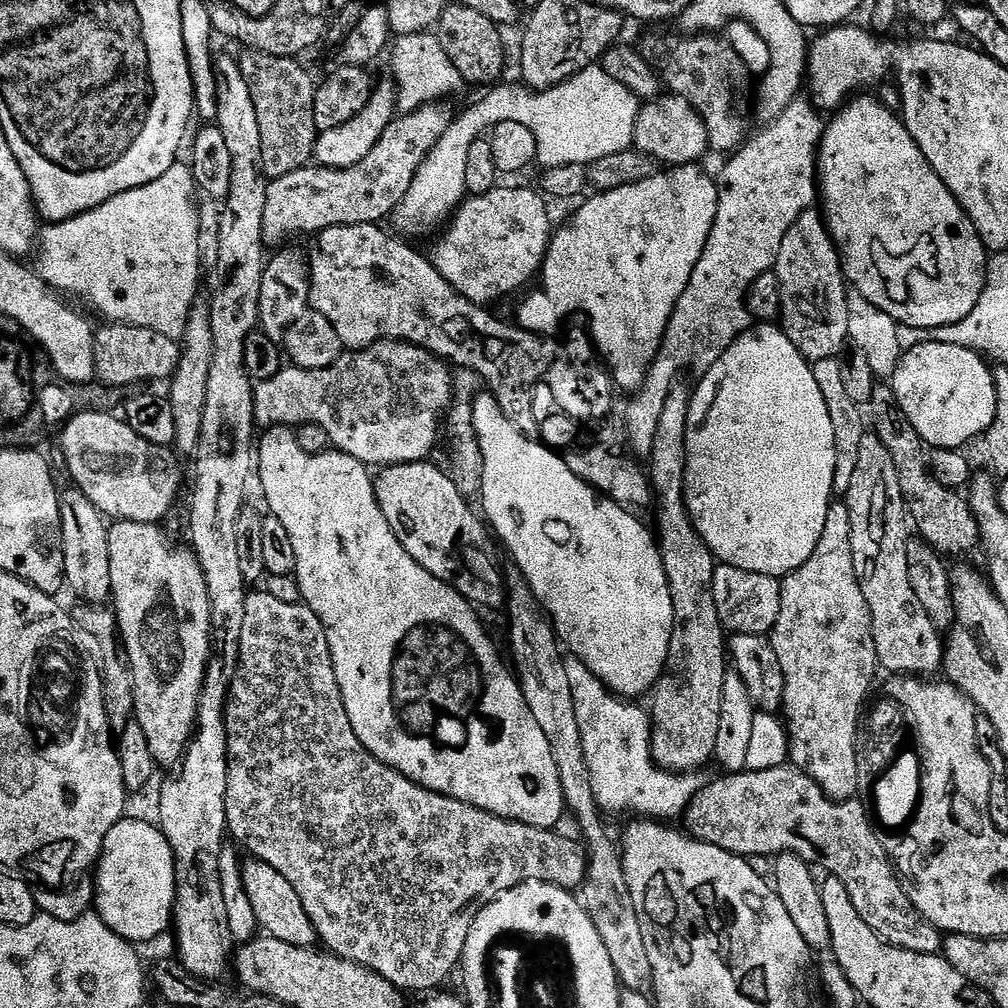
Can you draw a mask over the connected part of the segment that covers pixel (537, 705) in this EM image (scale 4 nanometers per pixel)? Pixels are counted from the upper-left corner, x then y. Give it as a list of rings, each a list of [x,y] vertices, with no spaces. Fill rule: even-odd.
[[[509,575],[506,584],[511,592],[506,604],[508,620],[512,623],[508,628],[508,640],[512,643],[511,663],[526,698],[526,706],[530,706],[534,722],[538,722],[538,730],[542,730],[546,742],[550,742],[550,754],[554,754],[554,766],[558,766],[567,811],[575,816],[586,845],[588,874],[578,889],[580,905],[586,914],[590,914],[590,922],[594,922],[610,954],[610,962],[614,962],[621,985],[630,992],[651,993],[652,971],[646,942],[642,938],[642,922],[638,922],[638,910],[634,910],[630,886],[626,886],[621,849],[617,845],[615,848],[608,837],[605,817],[590,786],[590,772],[586,770],[586,758],[582,754],[582,730],[578,730],[578,714],[574,714],[574,694],[570,694],[570,681],[566,679],[561,645],[548,617],[537,604],[536,596],[522,583],[521,577]]]

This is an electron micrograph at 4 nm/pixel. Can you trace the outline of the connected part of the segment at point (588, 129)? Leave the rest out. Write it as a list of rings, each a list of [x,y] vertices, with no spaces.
[[[602,66],[582,70],[566,82],[548,88],[544,92],[535,91],[520,82],[503,84],[485,91],[488,93],[473,108],[466,109],[461,116],[459,113],[446,130],[446,134],[442,134],[442,138],[438,138],[434,150],[430,150],[430,154],[426,156],[426,162],[422,162],[422,166],[418,166],[418,174],[414,174],[414,182],[410,182],[410,190],[406,190],[406,198],[402,198],[402,202],[390,217],[391,223],[396,223],[397,230],[401,232],[397,232],[401,237],[428,236],[431,232],[439,233],[441,231],[445,221],[466,199],[464,190],[466,154],[470,154],[470,146],[475,140],[491,133],[492,129],[502,122],[522,122],[522,126],[530,129],[530,134],[534,134],[534,138],[538,142],[536,155],[539,167],[542,166],[541,169],[544,170],[567,164],[587,166],[598,162],[598,158],[606,158],[609,154],[618,154],[622,150],[633,147],[642,101],[630,90],[626,90],[626,86],[622,86],[622,82],[610,78],[610,74],[606,74],[606,70]]]

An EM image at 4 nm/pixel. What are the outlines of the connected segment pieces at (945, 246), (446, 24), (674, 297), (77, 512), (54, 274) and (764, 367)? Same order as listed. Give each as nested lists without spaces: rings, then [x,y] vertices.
[[[860,94],[849,99],[833,115],[837,116],[830,120],[825,127],[824,139],[820,142],[818,153],[818,196],[822,204],[824,200],[822,215],[827,223],[828,232],[832,235],[832,240],[840,251],[847,283],[858,289],[867,300],[874,302],[874,306],[878,306],[878,310],[890,314],[890,318],[894,318],[899,325],[905,324],[911,328],[937,328],[962,322],[962,318],[966,318],[974,310],[984,289],[984,279],[988,273],[990,259],[989,253],[985,249],[978,230],[972,224],[971,218],[964,212],[964,207],[956,201],[956,195],[949,190],[946,182],[942,182],[942,178],[938,178],[938,174],[922,154],[918,142],[914,142],[903,119],[897,113],[895,116],[882,101],[875,100],[874,97],[868,95],[872,94]]]
[[[459,2],[449,3],[434,32],[440,37],[442,50],[450,54],[450,62],[454,62],[458,74],[462,74],[469,85],[492,86],[501,79],[499,76],[504,72],[504,36],[500,32],[503,31],[486,18],[486,14],[478,14],[478,10],[470,10],[470,6],[462,6]]]
[[[699,163],[681,164],[671,170],[657,171],[655,176],[646,178],[646,182],[634,182],[634,186],[622,186],[618,190],[610,190],[609,192],[596,192],[592,194],[592,197],[589,195],[583,201],[585,204],[573,214],[572,221],[565,228],[557,227],[555,229],[552,241],[548,244],[548,253],[544,259],[542,275],[539,277],[539,280],[541,279],[540,284],[544,288],[534,289],[515,309],[514,316],[524,316],[524,324],[528,324],[528,328],[544,328],[548,323],[546,312],[555,314],[566,311],[571,314],[575,309],[580,308],[588,309],[589,312],[592,312],[592,316],[595,316],[595,333],[600,336],[600,348],[604,348],[608,360],[611,361],[609,368],[617,374],[621,393],[639,393],[640,388],[644,385],[648,367],[652,365],[654,358],[658,354],[660,343],[664,340],[664,335],[668,329],[670,318],[676,309],[678,298],[682,298],[682,294],[690,282],[690,274],[694,274],[694,266],[698,266],[698,262],[706,250],[706,242],[710,238],[710,230],[714,226],[714,218],[718,214],[720,190],[717,181],[713,177],[711,180],[700,167]]]
[[[72,486],[69,489],[69,492],[66,492],[66,490],[60,492],[60,533],[62,534],[62,546],[64,547],[64,579],[67,587],[69,589],[72,587],[73,594],[80,599],[77,601],[83,602],[88,606],[104,606],[109,603],[112,595],[112,583],[110,582],[110,546],[108,545],[109,525],[106,523],[106,517],[92,505],[90,498],[86,498],[80,493],[79,488]]]
[[[177,162],[174,166],[170,166],[170,170],[166,170],[166,174],[162,174],[162,178],[154,178],[154,182],[150,182],[146,186],[126,190],[126,194],[118,194],[114,198],[102,202],[102,206],[98,206],[94,210],[86,210],[69,220],[45,223],[38,232],[38,251],[34,256],[35,271],[48,283],[49,288],[57,293],[69,292],[70,295],[85,300],[90,307],[97,308],[105,316],[105,321],[154,330],[166,338],[179,341],[188,325],[188,316],[197,303],[196,287],[200,284],[200,216],[196,213],[196,200],[192,197],[194,194],[197,195],[197,192],[196,180],[192,177],[191,167],[187,163]]]
[[[760,322],[747,328],[745,332],[710,366],[708,372],[699,377],[700,385],[695,385],[690,414],[686,418],[686,478],[684,497],[690,518],[698,534],[721,565],[737,567],[738,570],[752,571],[754,574],[783,578],[789,572],[796,572],[814,554],[818,538],[822,538],[822,526],[826,526],[826,514],[834,503],[834,422],[830,422],[830,410],[826,410],[826,398],[818,390],[818,382],[812,373],[812,364],[790,342],[783,327],[772,322]]]

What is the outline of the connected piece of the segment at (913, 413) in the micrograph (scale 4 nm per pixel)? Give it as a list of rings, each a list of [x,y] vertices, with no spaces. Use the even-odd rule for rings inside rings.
[[[926,342],[907,349],[901,355],[890,383],[902,410],[906,410],[906,418],[910,418],[914,430],[918,430],[925,445],[932,448],[963,449],[964,444],[970,443],[971,440],[976,440],[979,436],[981,439],[996,418],[998,394],[989,361],[979,352],[972,352],[962,346]]]

